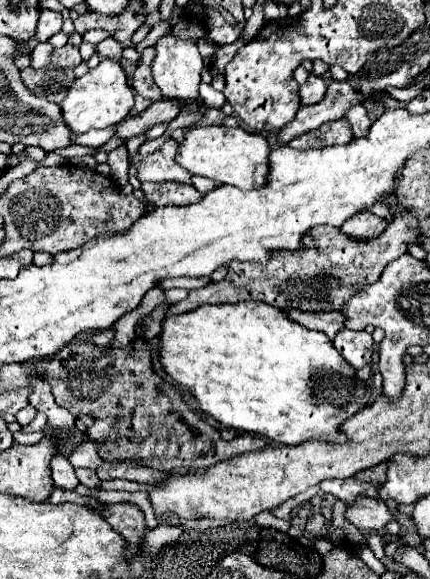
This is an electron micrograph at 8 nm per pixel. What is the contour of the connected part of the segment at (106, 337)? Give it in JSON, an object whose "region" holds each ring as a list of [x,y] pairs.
{"region":[[[107,329],[107,331],[97,331],[97,333],[89,335],[89,341],[99,345],[99,347],[105,347],[105,345],[109,345],[113,341],[113,337],[115,337],[115,331]]]}

